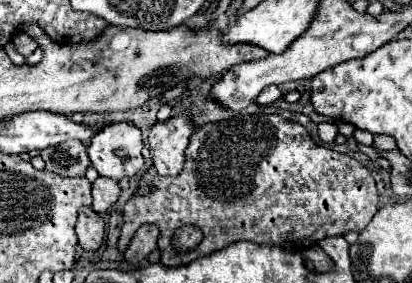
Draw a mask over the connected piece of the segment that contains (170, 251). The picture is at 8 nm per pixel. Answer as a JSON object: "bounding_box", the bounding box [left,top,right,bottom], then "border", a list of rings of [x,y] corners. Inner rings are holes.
{"bounding_box":[117,114,379,266],"border":[[[239,114],[229,120],[199,126],[185,150],[185,168],[181,170],[181,174],[155,178],[153,188],[147,196],[133,196],[125,204],[125,222],[117,246],[121,252],[125,252],[139,224],[153,222],[159,226],[161,232],[159,248],[161,262],[165,266],[187,264],[239,240],[281,246],[289,252],[305,252],[323,238],[339,236],[351,230],[361,232],[373,218],[377,204],[379,194],[375,188],[375,180],[359,160],[351,158],[349,154],[339,154],[315,144],[301,124],[287,122],[279,114]],[[185,224],[193,224],[203,232],[201,244],[187,252],[177,250],[171,242],[175,230]]]}

